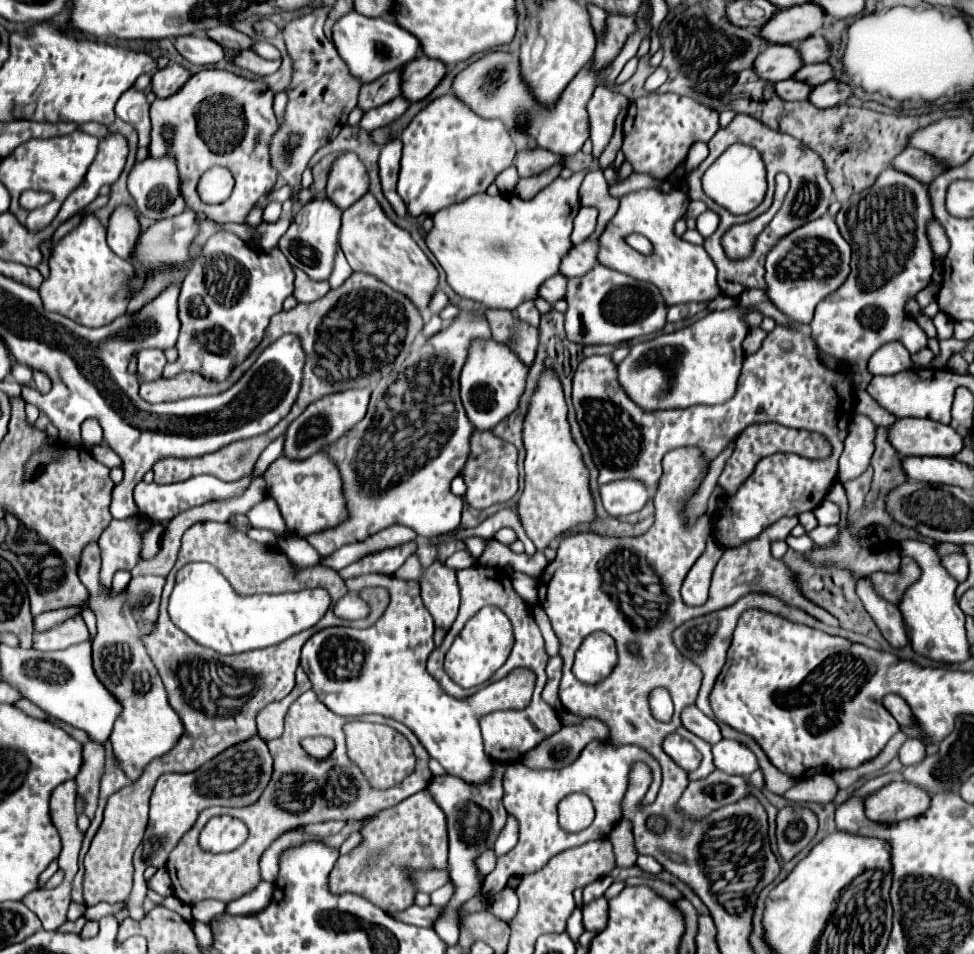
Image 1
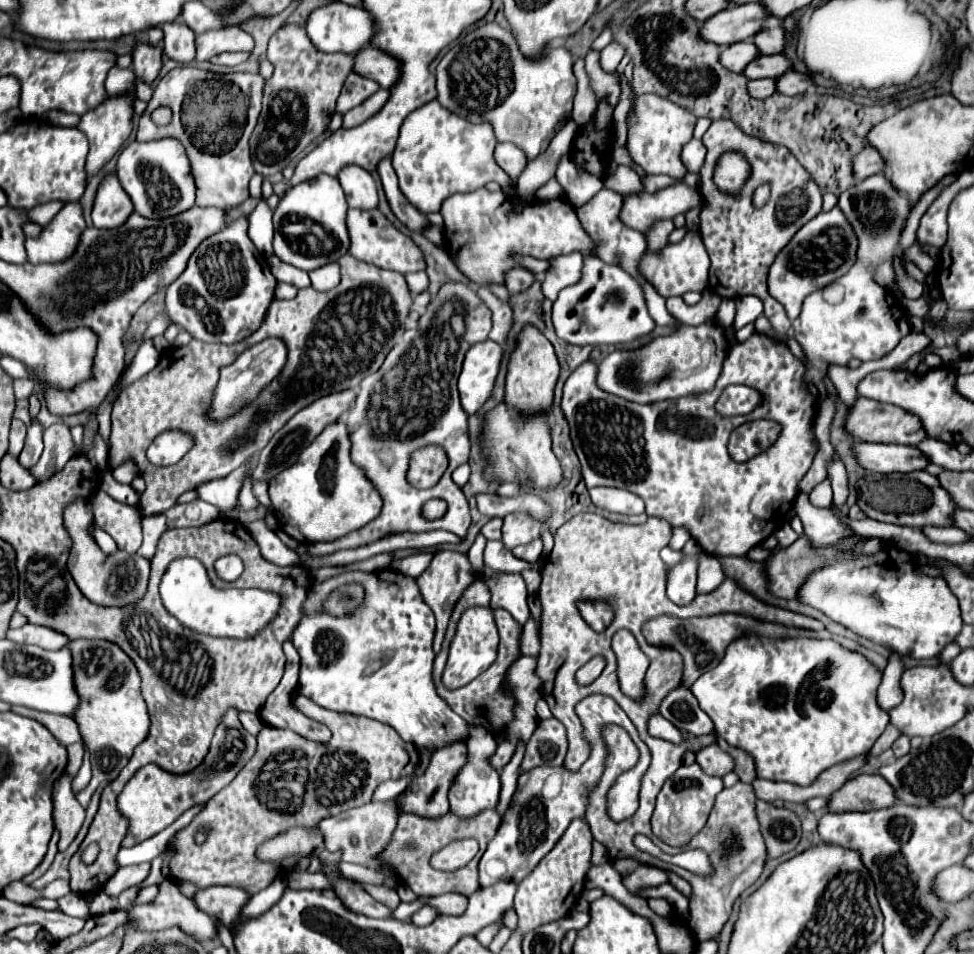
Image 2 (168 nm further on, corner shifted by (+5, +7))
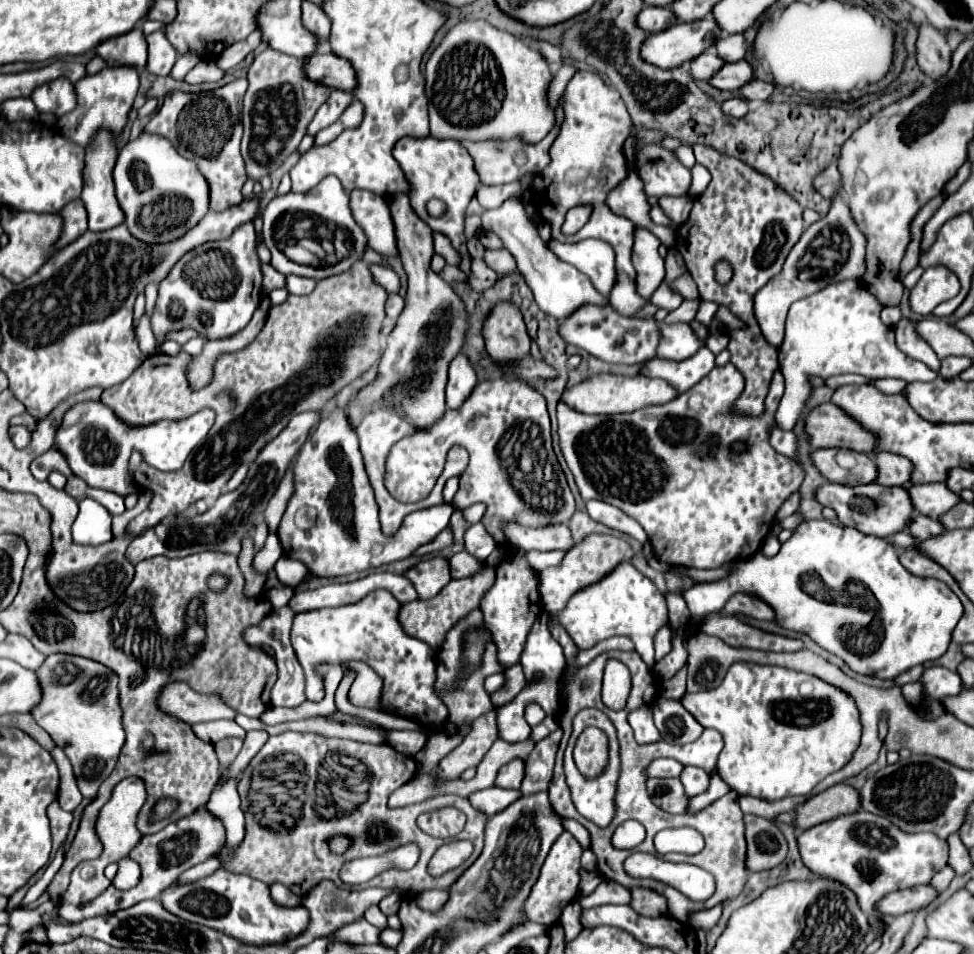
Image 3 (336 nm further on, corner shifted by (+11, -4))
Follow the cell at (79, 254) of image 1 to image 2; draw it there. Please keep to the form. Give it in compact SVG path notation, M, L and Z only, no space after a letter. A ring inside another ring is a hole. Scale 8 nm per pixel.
M67 202L63 210L43 228L39 238L27 238L27 262L55 264L65 262L79 246L79 238L87 228L79 202Z

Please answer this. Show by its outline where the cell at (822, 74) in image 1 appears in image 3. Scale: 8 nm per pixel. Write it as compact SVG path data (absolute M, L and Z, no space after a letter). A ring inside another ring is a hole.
M735 61L733 65L725 63L707 83L721 91L739 91L749 81L753 81L751 65L745 61Z

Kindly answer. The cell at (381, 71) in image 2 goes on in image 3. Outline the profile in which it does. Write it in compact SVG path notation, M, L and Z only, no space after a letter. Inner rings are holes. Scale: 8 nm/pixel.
M315 53L303 61L305 77L329 85L331 89L351 91L355 87L355 71L347 59L341 59L333 53Z

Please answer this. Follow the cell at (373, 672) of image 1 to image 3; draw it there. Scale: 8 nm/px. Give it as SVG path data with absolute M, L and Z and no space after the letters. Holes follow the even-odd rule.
M375 591L363 599L365 603L343 605L335 609L315 609L297 613L291 629L291 643L305 667L307 687L305 695L309 701L319 703L325 697L323 681L315 675L317 663L343 663L347 659L365 661L383 679L383 703L393 707L399 715L413 719L427 727L427 723L439 723L447 719L447 707L433 691L437 659L429 645L407 637L397 621L401 609L399 601L389 591ZM391 611L391 619L381 619ZM385 635L385 639L383 639ZM367 653L367 655L365 655Z

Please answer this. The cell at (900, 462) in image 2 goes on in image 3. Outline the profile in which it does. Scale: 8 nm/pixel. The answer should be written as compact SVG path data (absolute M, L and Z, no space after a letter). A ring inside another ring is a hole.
M815 449L809 457L819 473L831 483L863 485L877 477L875 461L865 453L851 449Z

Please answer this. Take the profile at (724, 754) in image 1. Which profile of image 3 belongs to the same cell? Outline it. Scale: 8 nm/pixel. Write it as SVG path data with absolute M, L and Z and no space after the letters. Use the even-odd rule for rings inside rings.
M685 767L679 775L683 787L685 787L685 795L687 797L695 797L699 793L703 793L709 787L709 773L705 773L699 767Z

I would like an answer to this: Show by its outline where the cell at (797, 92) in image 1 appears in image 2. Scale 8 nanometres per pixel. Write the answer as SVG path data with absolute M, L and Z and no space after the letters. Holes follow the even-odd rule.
M761 78L761 80L751 80L749 82L749 92L753 98L769 98L775 94L775 78Z

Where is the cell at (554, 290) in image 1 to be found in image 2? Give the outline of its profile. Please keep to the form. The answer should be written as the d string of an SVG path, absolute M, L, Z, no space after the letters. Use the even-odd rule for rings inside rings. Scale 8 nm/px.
M517 268L517 270L507 272L505 282L507 282L507 288L509 288L513 294L519 294L519 292L529 290L529 288L533 286L533 282L535 282L535 274L529 272L529 270Z

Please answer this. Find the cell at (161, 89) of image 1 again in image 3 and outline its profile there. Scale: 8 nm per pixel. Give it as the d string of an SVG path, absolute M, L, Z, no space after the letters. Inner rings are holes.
M137 25L133 33L125 33L125 37L113 37L113 41L105 41L105 45L97 45L97 49L93 51L101 55L101 59L105 59L109 67L147 65L147 41L141 31L141 25Z

